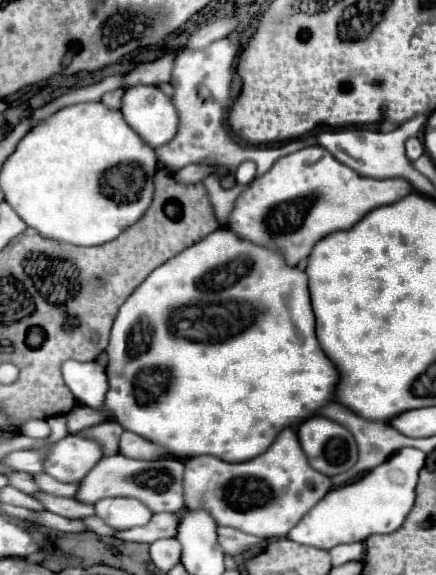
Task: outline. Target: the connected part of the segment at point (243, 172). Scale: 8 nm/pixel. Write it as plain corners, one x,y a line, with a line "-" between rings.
244,161
238,169
236,169
236,181
240,185
248,185
252,179
256,177
256,165
252,161

